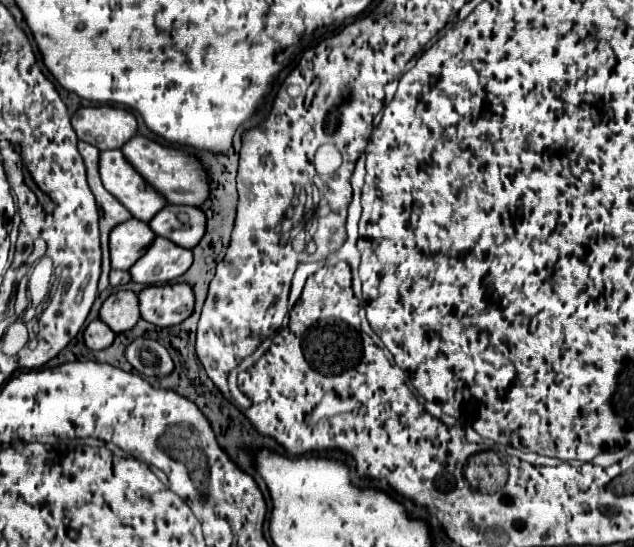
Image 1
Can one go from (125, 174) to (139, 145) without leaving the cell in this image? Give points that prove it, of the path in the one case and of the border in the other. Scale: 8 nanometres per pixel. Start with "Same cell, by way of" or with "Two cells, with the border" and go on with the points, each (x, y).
Two cells, with the border (120, 149), (124, 158), (134, 167), (134, 170), (158, 194), (164, 197), (167, 205)

